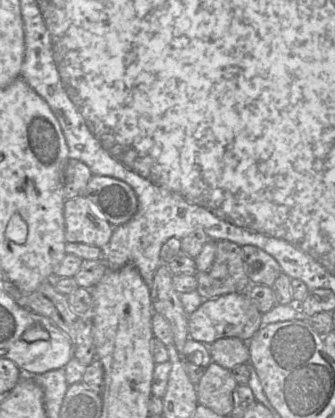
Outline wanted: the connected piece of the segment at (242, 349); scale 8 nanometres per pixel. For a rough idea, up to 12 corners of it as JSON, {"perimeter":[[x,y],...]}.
{"perimeter":[[221,338],[207,346],[225,369],[249,363],[248,342]]}

